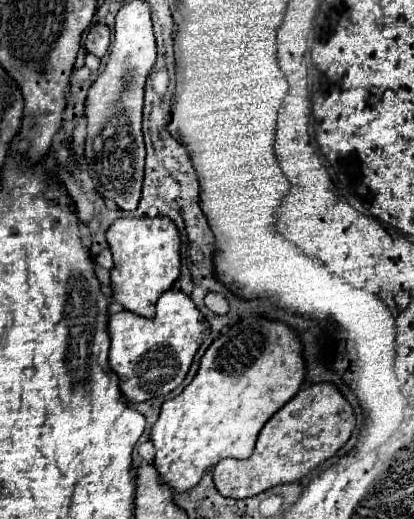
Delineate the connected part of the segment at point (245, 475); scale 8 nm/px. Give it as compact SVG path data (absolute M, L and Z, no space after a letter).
M330 382L308 384L266 422L266 426L258 434L256 450L248 460L226 458L226 460L220 460L214 466L214 484L216 484L216 488L218 488L218 492L222 496L242 500L242 498L250 498L250 496L260 494L260 492L264 492L264 490L268 490L272 486L278 486L278 484L296 482L302 476L306 476L310 470L320 466L324 460L332 458L348 442L354 426L356 426L354 410L352 410L348 400L342 396L342 392L334 384L330 384Z

